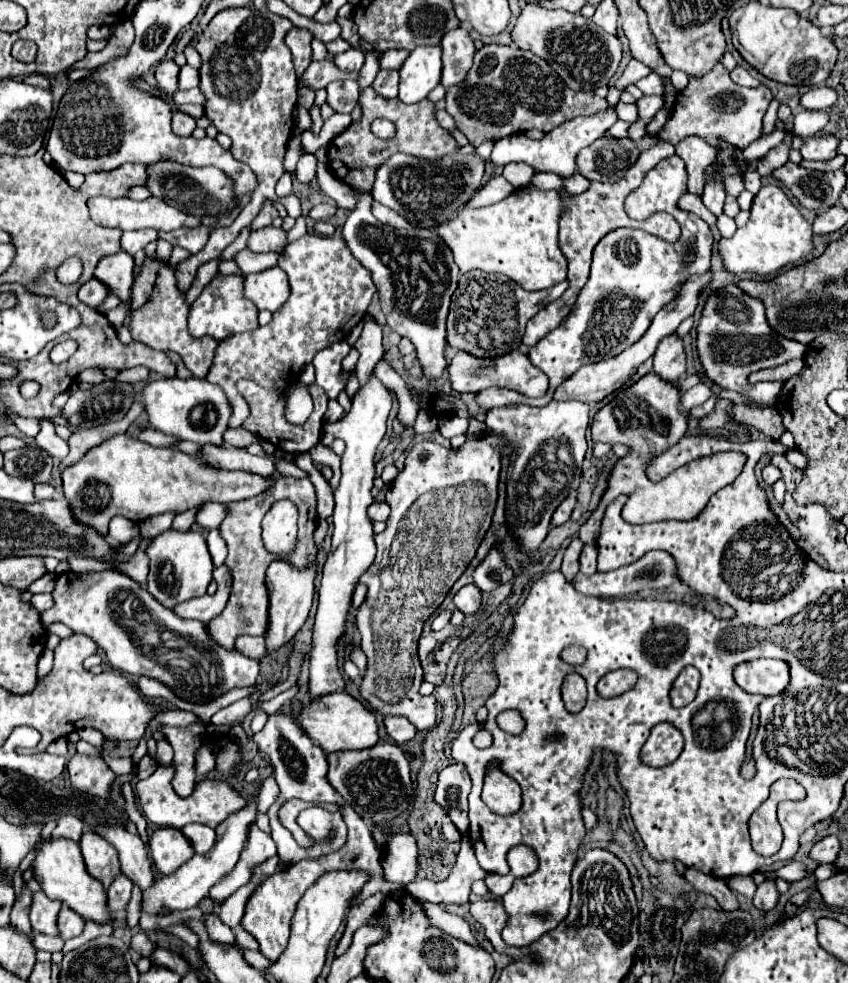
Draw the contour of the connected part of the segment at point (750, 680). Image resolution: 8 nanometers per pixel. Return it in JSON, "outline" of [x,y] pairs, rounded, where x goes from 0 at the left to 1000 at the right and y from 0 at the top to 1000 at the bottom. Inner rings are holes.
{"outline":[[[889,670],[866,681],[873,701],[887,707],[915,707],[929,697],[929,677],[920,670]]]}

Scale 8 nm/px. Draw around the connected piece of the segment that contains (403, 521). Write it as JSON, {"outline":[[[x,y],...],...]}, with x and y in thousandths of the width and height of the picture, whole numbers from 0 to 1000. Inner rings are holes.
{"outline":[[[571,440],[564,447],[552,447],[540,457],[524,457],[512,449],[495,449],[481,459],[476,477],[460,491],[455,510],[462,516],[462,524],[455,530],[455,540],[443,544],[443,571],[425,589],[434,595],[434,605],[420,626],[420,636],[427,646],[427,662],[434,668],[434,681],[425,705],[448,727],[476,727],[491,742],[498,744],[512,740],[514,711],[512,707],[500,709],[493,705],[498,695],[498,679],[491,670],[491,654],[500,632],[519,617],[533,595],[559,569],[585,518],[592,465],[601,463],[604,451],[590,443]],[[498,461],[505,461],[500,471],[495,469]]]}

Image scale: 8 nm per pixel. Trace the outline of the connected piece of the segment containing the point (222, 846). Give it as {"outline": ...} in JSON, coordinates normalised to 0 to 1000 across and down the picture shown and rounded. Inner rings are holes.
{"outline":[[[297,811],[283,825],[278,825],[278,829],[271,829],[269,833],[264,833],[264,837],[259,837],[255,841],[252,862],[243,870],[229,870],[208,888],[186,894],[177,902],[177,906],[170,908],[167,925],[179,929],[179,931],[186,931],[193,925],[212,927],[212,925],[231,923],[241,913],[245,913],[248,902],[252,898],[257,898],[262,892],[267,892],[276,884],[276,880],[281,878],[283,868],[285,868],[288,858],[290,858],[290,851],[292,851],[292,845],[295,845],[295,839],[302,835],[302,829],[304,829],[304,811]]]}

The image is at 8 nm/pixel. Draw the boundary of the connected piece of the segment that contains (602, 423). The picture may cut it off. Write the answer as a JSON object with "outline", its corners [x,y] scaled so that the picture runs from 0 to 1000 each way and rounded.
{"outline":[[[764,379],[752,386],[741,398],[726,400],[726,404],[712,412],[698,430],[698,449],[710,451],[736,451],[750,465],[769,465],[785,459],[797,451],[811,434],[811,424],[802,416],[802,396],[795,390],[783,388],[774,379]]]}

